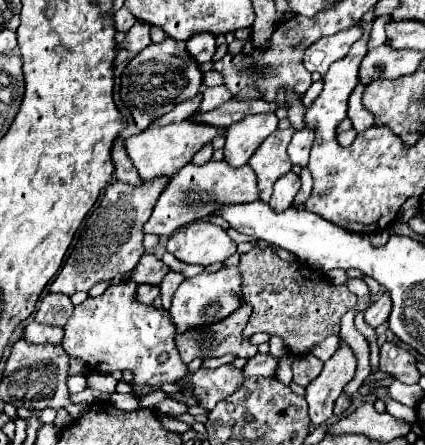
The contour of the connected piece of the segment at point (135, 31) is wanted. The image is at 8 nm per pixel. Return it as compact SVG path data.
M137 22L125 36L123 42L117 44L117 50L127 50L131 54L137 54L141 52L145 46L149 46L149 24L143 24L143 22Z

